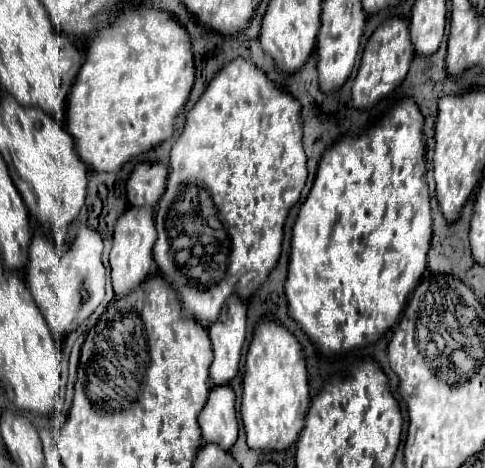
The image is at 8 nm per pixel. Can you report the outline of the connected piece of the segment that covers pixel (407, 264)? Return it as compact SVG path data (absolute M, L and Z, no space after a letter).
M404 98L380 124L362 136L342 138L320 160L314 186L292 228L286 280L288 314L300 324L320 354L336 354L378 342L398 322L414 286L426 272L432 216L422 124L424 118L416 102Z

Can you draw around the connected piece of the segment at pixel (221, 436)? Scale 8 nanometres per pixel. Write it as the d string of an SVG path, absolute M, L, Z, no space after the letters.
M216 386L212 388L208 402L202 414L198 416L202 438L206 442L214 442L222 446L222 450L230 450L238 440L234 400L236 396L230 386Z

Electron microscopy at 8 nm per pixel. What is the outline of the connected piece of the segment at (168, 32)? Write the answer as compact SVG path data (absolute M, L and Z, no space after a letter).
M136 8L132 12L126 12L126 14L120 14L118 18L114 18L108 28L102 28L98 34L92 36L90 48L86 52L86 60L84 60L80 72L78 72L78 78L72 86L70 96L68 96L68 132L74 138L76 152L82 158L82 162L96 172L118 172L126 162L134 160L138 154L148 152L154 146L158 146L160 142L168 140L176 130L178 112L184 108L184 104L188 100L188 94L192 90L192 84L194 84L194 58L192 58L190 36L174 18L170 18L166 12L158 12L154 8Z

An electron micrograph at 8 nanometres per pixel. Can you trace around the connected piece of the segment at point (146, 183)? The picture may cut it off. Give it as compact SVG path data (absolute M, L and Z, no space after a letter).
M160 162L138 164L126 184L128 202L132 206L156 206L166 190L168 168Z

